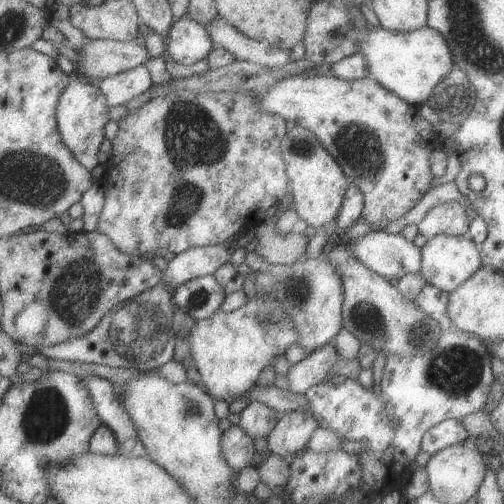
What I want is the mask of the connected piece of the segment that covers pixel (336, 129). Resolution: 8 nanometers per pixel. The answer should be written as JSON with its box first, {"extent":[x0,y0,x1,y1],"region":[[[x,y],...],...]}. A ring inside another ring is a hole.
{"extent":[255,75,441,225],"region":[[[331,75],[291,76],[275,84],[273,88],[259,88],[255,100],[261,110],[283,116],[289,124],[305,127],[319,136],[319,140],[334,155],[355,186],[363,192],[365,206],[362,221],[369,225],[381,225],[384,220],[393,224],[423,200],[436,184],[431,174],[431,154],[441,145],[440,134],[433,131],[429,120],[419,116],[419,106],[415,106],[381,85],[375,78],[343,80]]]}

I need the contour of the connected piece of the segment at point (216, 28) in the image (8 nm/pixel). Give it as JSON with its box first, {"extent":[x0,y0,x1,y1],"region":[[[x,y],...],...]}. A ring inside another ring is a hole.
{"extent":[206,14,293,68],"region":[[[217,14],[206,29],[217,46],[230,50],[238,60],[255,62],[267,68],[279,68],[293,61],[291,50],[275,48],[249,38],[221,14]]]}

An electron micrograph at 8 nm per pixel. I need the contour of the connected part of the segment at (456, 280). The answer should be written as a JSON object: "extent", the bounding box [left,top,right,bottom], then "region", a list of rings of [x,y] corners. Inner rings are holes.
{"extent":[422,234,483,292],"region":[[[440,234],[438,237],[430,238],[422,246],[423,250],[423,272],[422,275],[441,288],[441,290],[455,292],[463,286],[469,278],[473,277],[478,270],[483,268],[483,254],[481,247],[473,239],[464,235],[449,236]]]}

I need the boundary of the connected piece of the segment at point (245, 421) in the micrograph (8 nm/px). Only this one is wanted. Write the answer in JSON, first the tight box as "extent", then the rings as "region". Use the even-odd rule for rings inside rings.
{"extent":[240,401,285,438],"region":[[[251,401],[240,413],[240,425],[251,435],[251,438],[268,438],[276,429],[277,423],[285,416],[266,404]]]}

